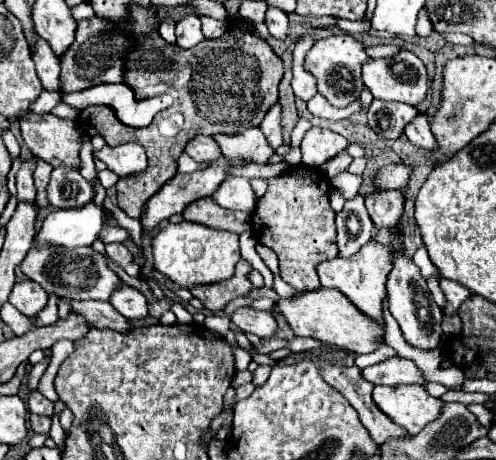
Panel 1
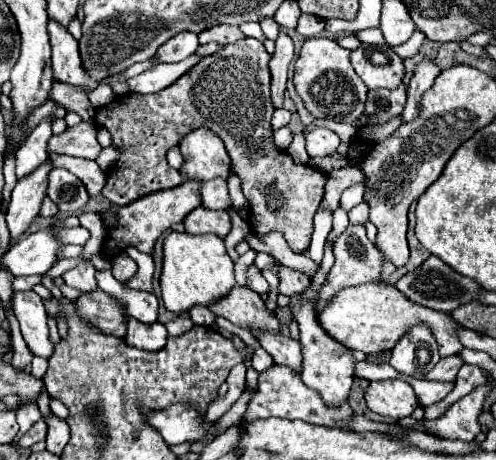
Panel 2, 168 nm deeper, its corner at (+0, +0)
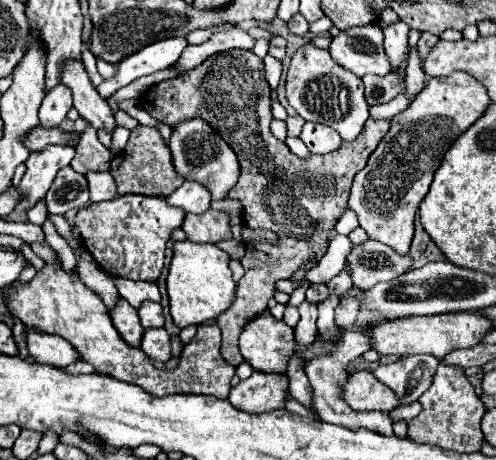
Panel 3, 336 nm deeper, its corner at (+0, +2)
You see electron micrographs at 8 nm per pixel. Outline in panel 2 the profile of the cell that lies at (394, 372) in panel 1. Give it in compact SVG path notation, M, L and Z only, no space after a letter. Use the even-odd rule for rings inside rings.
M446 356L440 358L438 366L434 366L434 370L430 374L426 374L428 380L456 380L458 370L462 368L464 360L460 356Z

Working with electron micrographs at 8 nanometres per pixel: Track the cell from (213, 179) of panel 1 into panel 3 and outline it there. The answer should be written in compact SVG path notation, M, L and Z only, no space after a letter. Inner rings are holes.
M130 194L80 208L74 224L80 228L86 250L110 276L156 280L164 266L166 242L172 230L182 226L184 214L186 212L182 212L182 208L168 206L164 196Z

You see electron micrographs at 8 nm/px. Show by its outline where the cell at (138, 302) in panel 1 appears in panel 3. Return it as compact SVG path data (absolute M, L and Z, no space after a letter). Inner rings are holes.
M142 302L138 308L138 316L144 328L160 328L164 326L164 316L162 316L162 306L158 302Z

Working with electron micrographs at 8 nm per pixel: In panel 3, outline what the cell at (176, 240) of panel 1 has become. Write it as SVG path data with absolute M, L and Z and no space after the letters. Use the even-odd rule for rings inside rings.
M190 240L174 242L174 258L168 272L168 296L170 296L170 314L176 326L184 328L190 324L202 324L216 320L234 300L234 280L228 268L230 256L220 250L216 244L196 244Z

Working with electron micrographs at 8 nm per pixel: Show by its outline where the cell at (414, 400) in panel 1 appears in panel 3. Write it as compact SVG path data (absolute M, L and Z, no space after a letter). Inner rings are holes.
M362 370L348 376L348 382L344 386L344 400L350 404L352 410L358 412L390 412L398 408L398 396L386 388L372 372Z

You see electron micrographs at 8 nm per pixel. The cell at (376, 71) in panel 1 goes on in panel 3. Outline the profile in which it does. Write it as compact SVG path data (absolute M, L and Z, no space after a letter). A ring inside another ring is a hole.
M376 24L354 26L340 32L330 44L330 54L340 66L352 70L360 78L366 74L386 76L392 72L384 52L382 28Z

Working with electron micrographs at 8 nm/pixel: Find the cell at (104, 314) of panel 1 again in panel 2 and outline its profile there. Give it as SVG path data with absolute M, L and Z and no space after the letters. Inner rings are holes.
M128 318L126 324L128 324L128 334L124 340L130 346L146 350L146 352L156 352L156 350L162 350L166 346L168 332L166 332L164 324L154 322L150 326L146 326L134 318Z

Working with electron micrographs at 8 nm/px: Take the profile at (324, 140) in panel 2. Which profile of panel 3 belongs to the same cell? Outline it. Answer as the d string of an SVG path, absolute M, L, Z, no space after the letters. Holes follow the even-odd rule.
M306 122L300 138L312 154L334 152L342 142L342 138L338 136L338 132L334 132L334 128L324 126L324 124L316 124L316 122Z

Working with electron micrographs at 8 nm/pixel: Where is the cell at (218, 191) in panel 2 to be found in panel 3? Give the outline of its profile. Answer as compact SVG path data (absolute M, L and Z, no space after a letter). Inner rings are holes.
M186 180L176 192L168 196L168 204L178 206L184 212L192 212L192 214L206 212L210 208L210 202L212 202L210 190L204 184L190 182L190 180Z

